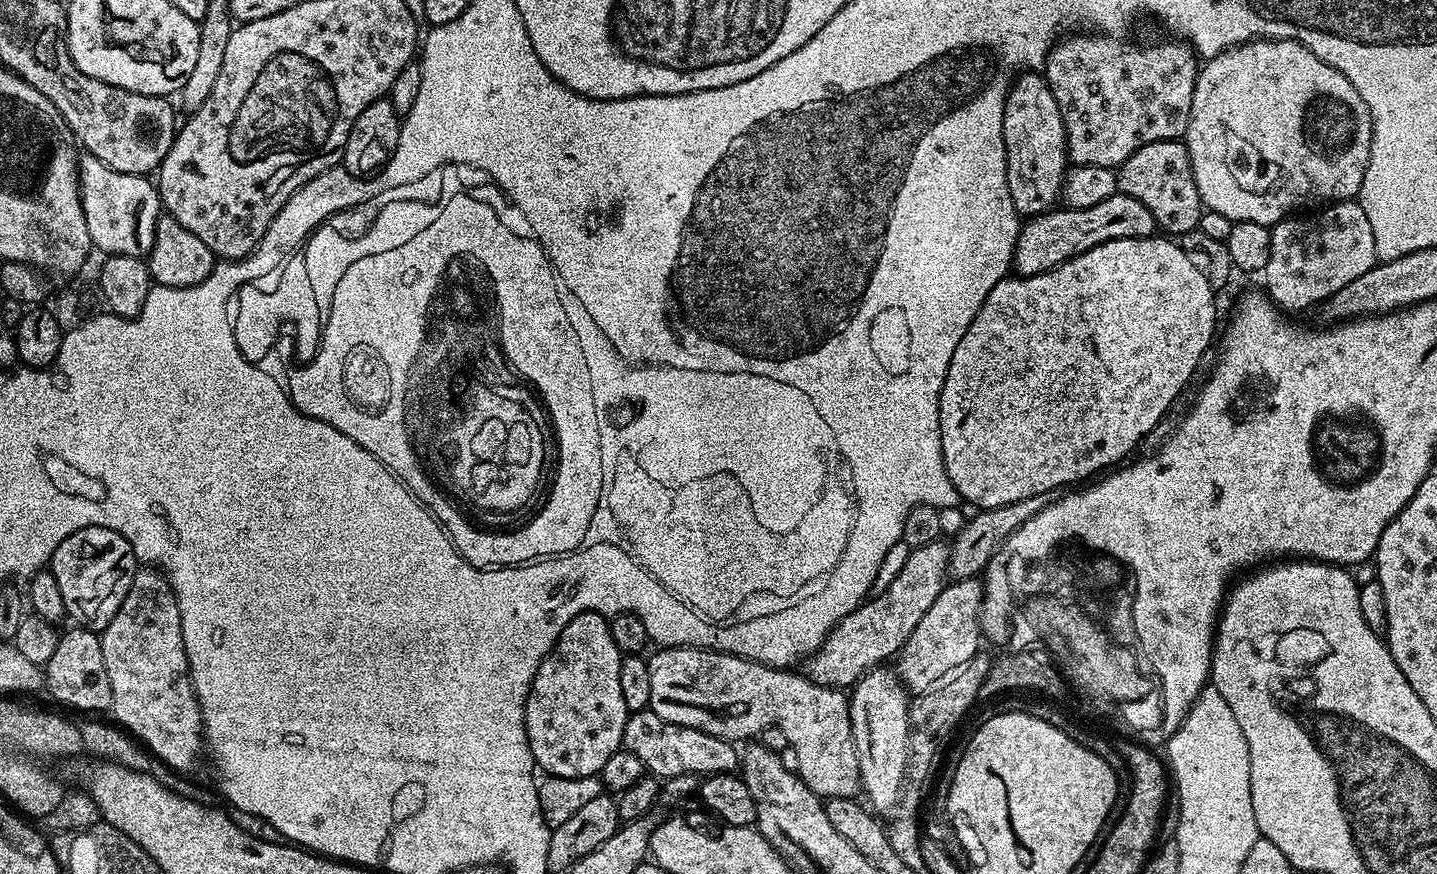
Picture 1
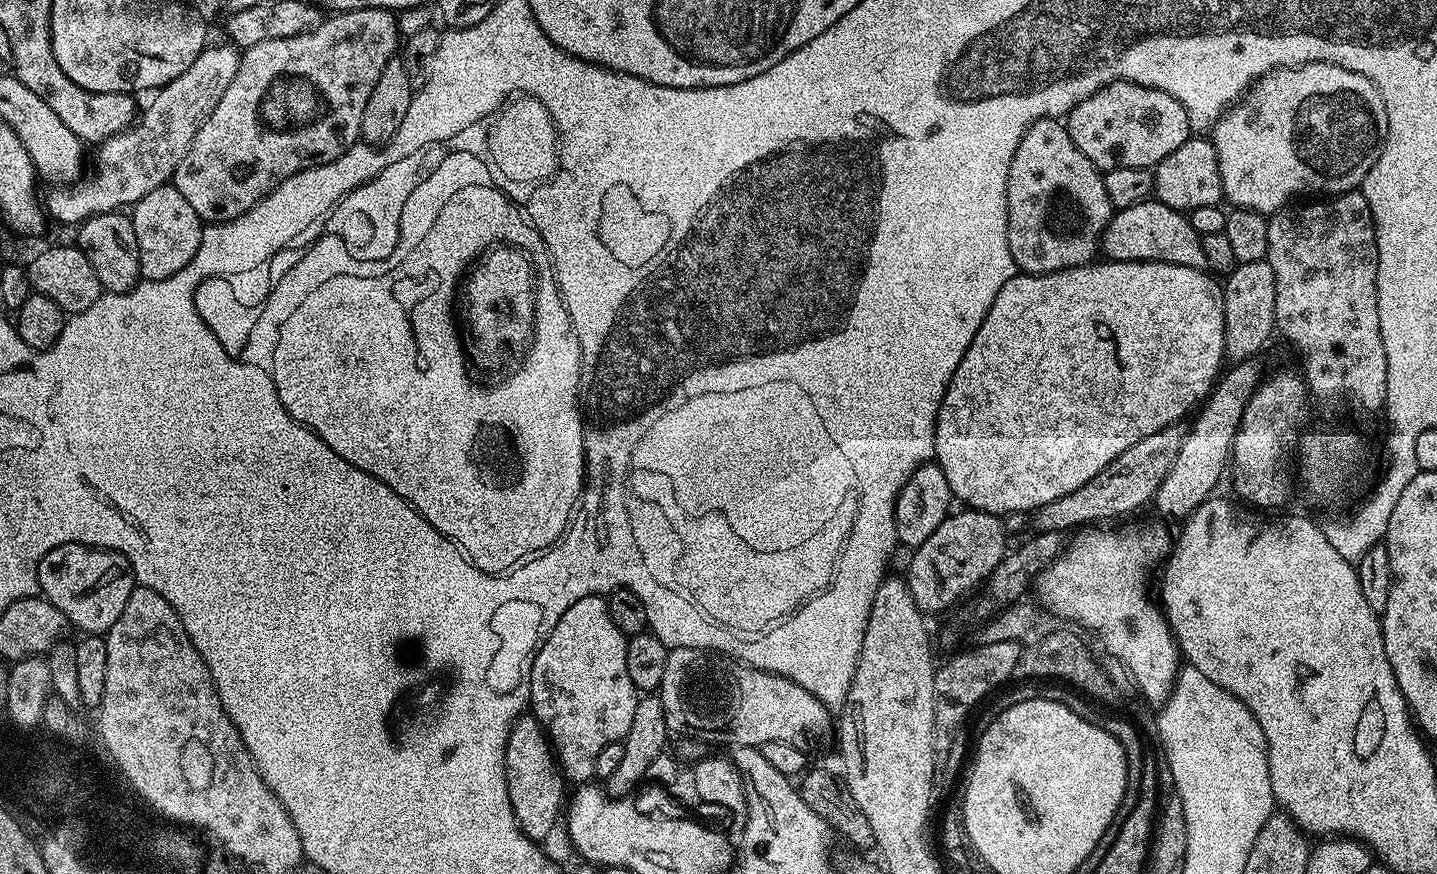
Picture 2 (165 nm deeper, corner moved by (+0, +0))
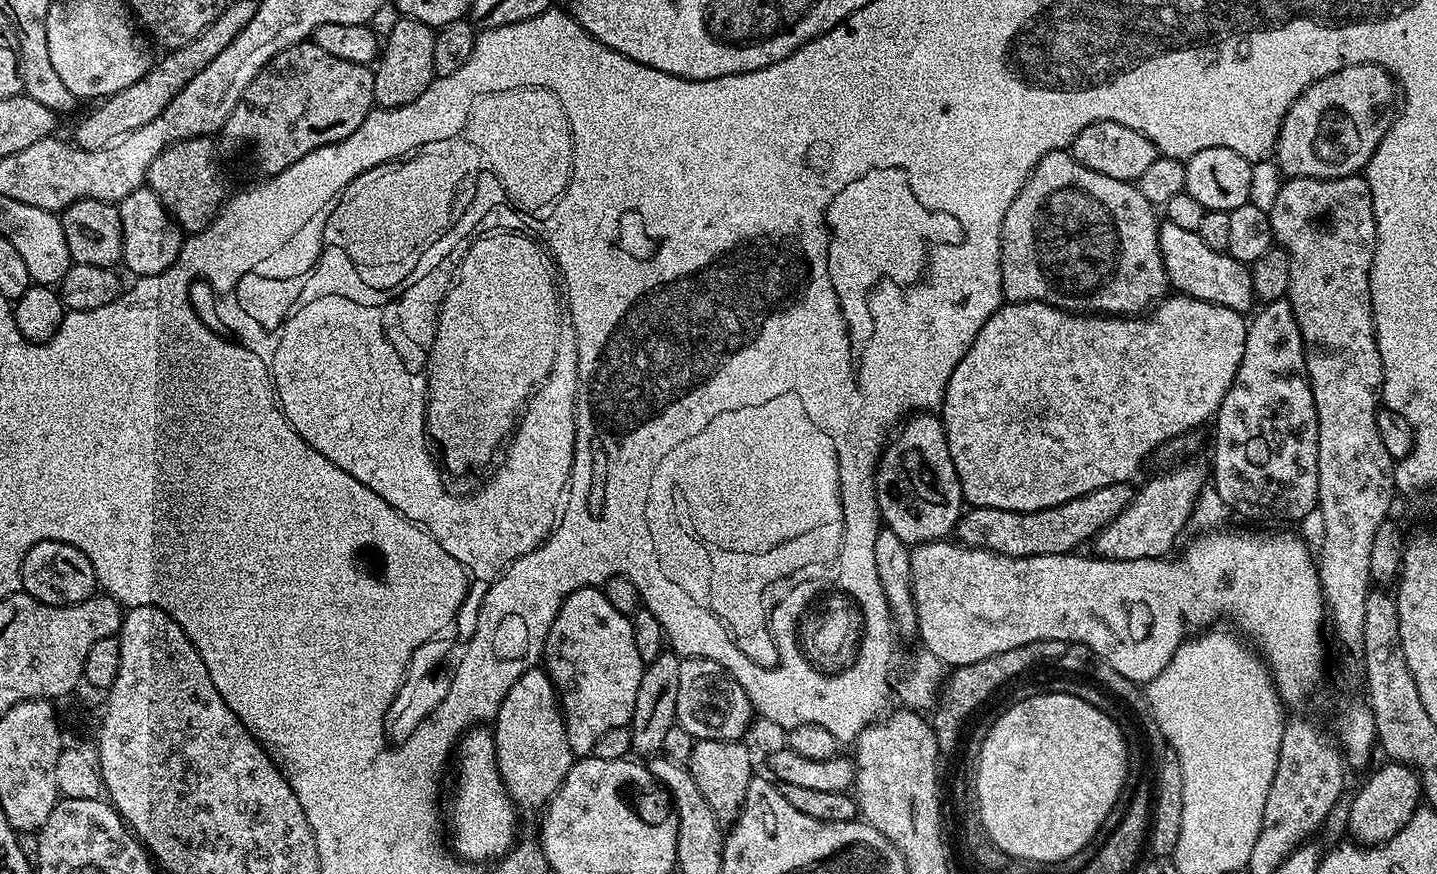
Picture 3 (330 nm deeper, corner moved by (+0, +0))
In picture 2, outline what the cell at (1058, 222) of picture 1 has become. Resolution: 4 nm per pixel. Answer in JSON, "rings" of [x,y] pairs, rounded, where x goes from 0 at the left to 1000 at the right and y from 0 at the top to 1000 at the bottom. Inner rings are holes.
{"rings":[[[800,227],[779,239],[775,246],[767,271],[767,288],[772,297],[802,297],[838,307],[839,291],[836,291],[835,271],[825,244],[811,236],[808,229]]]}

